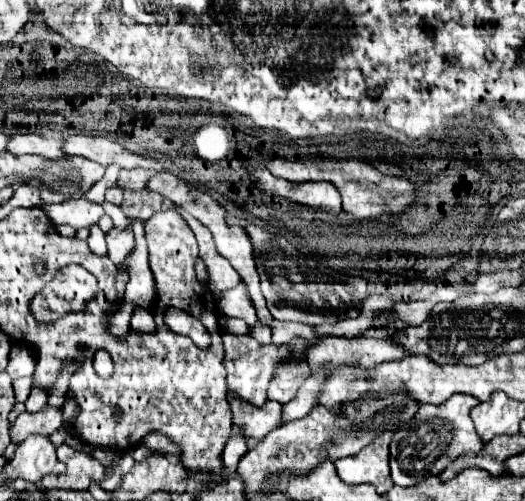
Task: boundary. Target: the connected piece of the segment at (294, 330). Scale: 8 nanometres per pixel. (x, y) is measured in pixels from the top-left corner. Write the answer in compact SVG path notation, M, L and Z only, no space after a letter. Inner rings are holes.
M272 319L270 323L272 329L272 343L274 345L288 345L296 337L312 337L312 327L302 325L302 323L292 323L292 321L276 321Z

